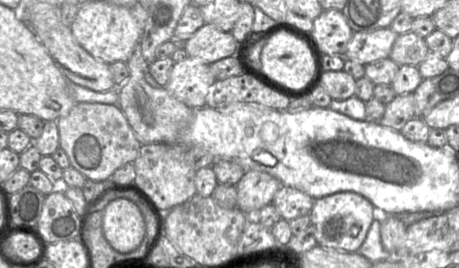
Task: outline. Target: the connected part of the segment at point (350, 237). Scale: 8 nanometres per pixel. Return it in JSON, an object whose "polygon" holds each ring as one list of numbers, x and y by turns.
{"polygon":[[339,192,315,199,309,215,311,224,315,227,317,245,339,251,358,252,378,214,380,213,373,204,362,195,354,192]]}

